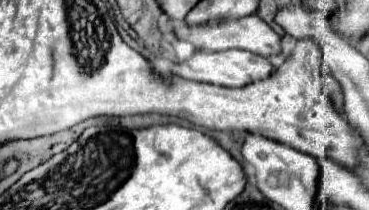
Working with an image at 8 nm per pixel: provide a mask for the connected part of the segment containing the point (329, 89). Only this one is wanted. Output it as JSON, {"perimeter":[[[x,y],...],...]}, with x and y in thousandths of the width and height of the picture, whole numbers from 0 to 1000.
{"perimeter":[[[875,352],[878,362],[878,410],[873,424],[875,448],[881,448],[881,457],[886,457],[886,467],[892,467],[892,476],[897,476],[897,495],[902,495],[902,514],[908,514],[908,471],[921,471],[927,476],[927,500],[924,510],[930,510],[930,448],[927,448],[927,429],[924,429],[924,410],[919,400],[919,390],[913,381],[908,381],[908,371],[902,367],[902,376],[881,376],[883,371],[883,352]]]}

